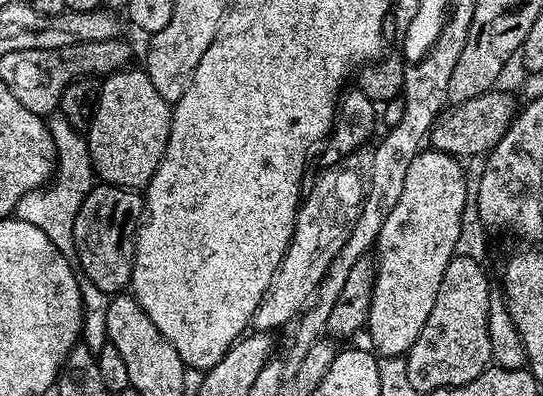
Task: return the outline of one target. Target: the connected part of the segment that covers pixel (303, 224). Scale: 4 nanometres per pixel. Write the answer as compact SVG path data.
M355 153L345 156L335 167L330 167L314 183L314 188L309 188L308 194L303 198L298 208L298 220L294 223L294 236L284 253L284 257L278 266L276 277L272 285L266 290L266 295L260 301L260 305L254 314L253 330L277 332L277 327L285 323L293 324L301 316L302 312L309 308L313 298L318 293L320 281L328 273L332 261L344 249L344 241L348 241L348 233L356 225L356 217L360 217L362 206L366 200L366 188L370 173L371 156L366 153Z

